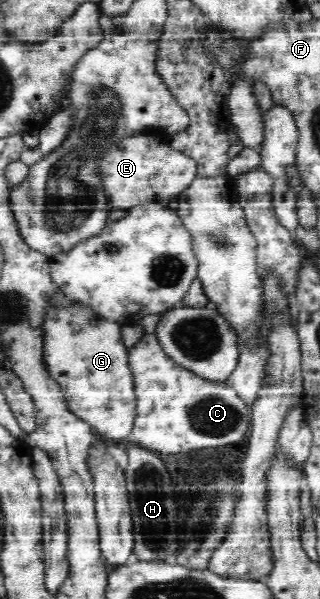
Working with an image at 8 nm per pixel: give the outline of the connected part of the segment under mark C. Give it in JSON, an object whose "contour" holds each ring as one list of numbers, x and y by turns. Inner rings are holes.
{"contour":[[146,334,129,349,134,376,137,416,127,439,158,453,180,453,206,447,242,446,251,434,253,410,227,381,210,381,178,365,165,351,156,334]]}

